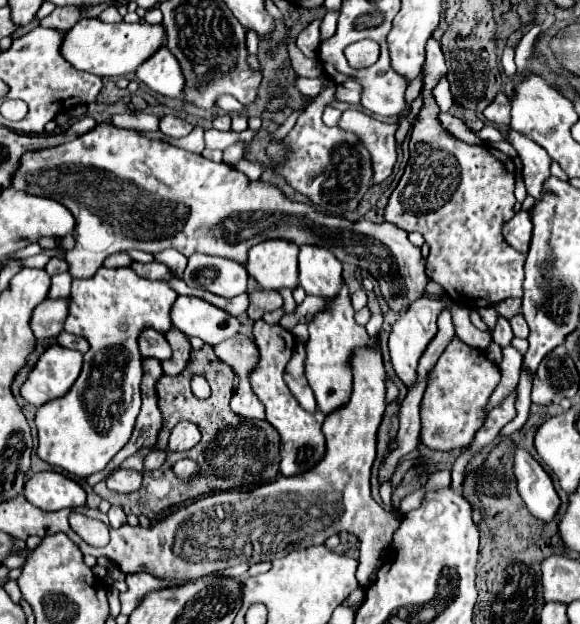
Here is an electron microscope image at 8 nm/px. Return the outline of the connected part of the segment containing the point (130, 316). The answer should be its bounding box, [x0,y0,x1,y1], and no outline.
[34,267,176,477]

